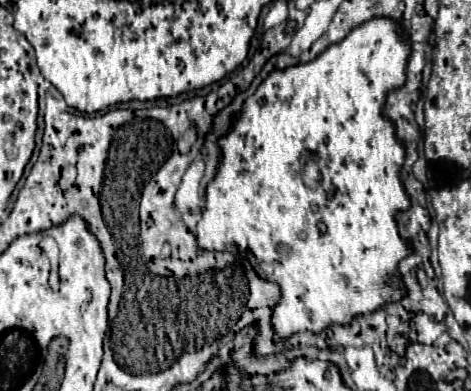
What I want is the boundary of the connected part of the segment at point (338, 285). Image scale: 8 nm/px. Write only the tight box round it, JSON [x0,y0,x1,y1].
[197,17,411,341]

